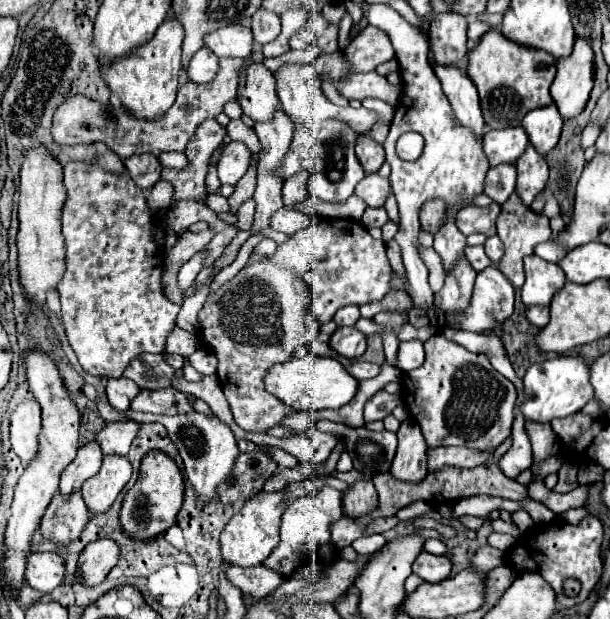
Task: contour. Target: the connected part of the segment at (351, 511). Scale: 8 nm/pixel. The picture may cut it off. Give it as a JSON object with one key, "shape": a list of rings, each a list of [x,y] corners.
{"shape":[[[361,480],[357,484],[353,484],[347,492],[345,492],[345,500],[343,500],[343,516],[349,518],[361,518],[361,516],[369,516],[379,504],[377,492],[373,482],[369,480]]]}

